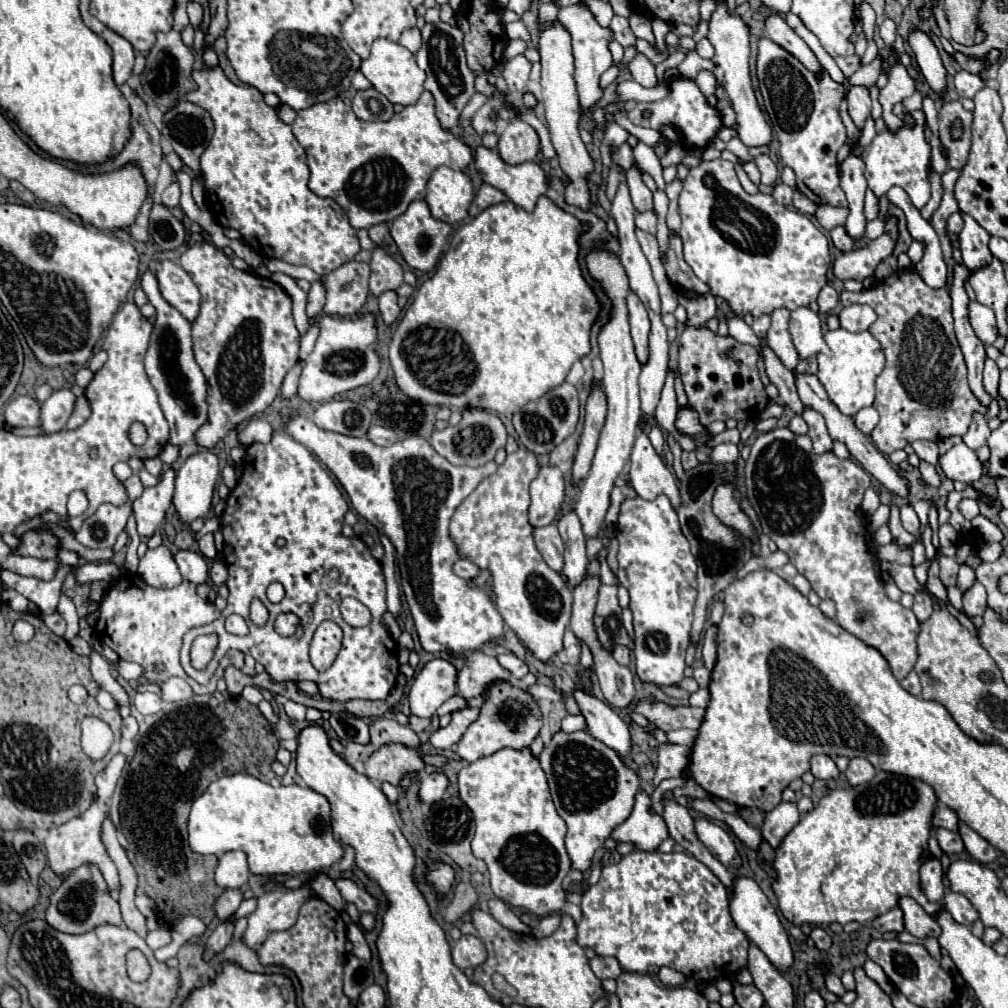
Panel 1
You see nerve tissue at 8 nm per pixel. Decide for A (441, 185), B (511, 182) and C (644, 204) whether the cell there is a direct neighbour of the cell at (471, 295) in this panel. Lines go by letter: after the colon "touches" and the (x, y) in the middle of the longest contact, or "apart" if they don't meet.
A: touches (461, 222)
B: touches (524, 208)
C: apart

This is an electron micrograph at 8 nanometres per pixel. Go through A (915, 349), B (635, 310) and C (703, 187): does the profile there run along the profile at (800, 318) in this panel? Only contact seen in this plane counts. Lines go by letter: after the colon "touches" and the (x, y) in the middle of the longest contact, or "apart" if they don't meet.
A: apart
B: apart
C: touches (799, 306)

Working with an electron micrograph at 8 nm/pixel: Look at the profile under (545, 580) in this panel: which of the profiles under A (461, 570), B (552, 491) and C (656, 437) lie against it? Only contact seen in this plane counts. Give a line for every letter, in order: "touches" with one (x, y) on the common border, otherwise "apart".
A: touches (471, 562)
B: touches (529, 499)
C: apart

